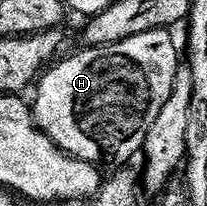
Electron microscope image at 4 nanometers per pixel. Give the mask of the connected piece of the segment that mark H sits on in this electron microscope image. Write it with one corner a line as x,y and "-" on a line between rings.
165,29
139,33
115,45
81,49
78,55
65,60
62,58
56,65
50,66
40,76
36,84
36,87
38,86
37,100
32,100
31,103
37,128
57,148
66,151
69,155
74,155
76,159
82,159
94,165
128,164
125,162
136,151
138,154
144,148
147,129
151,129
155,117
159,117
159,109
163,109
167,97
171,97
171,85
175,85
175,73
179,60
177,60
177,47
169,35
172,34

